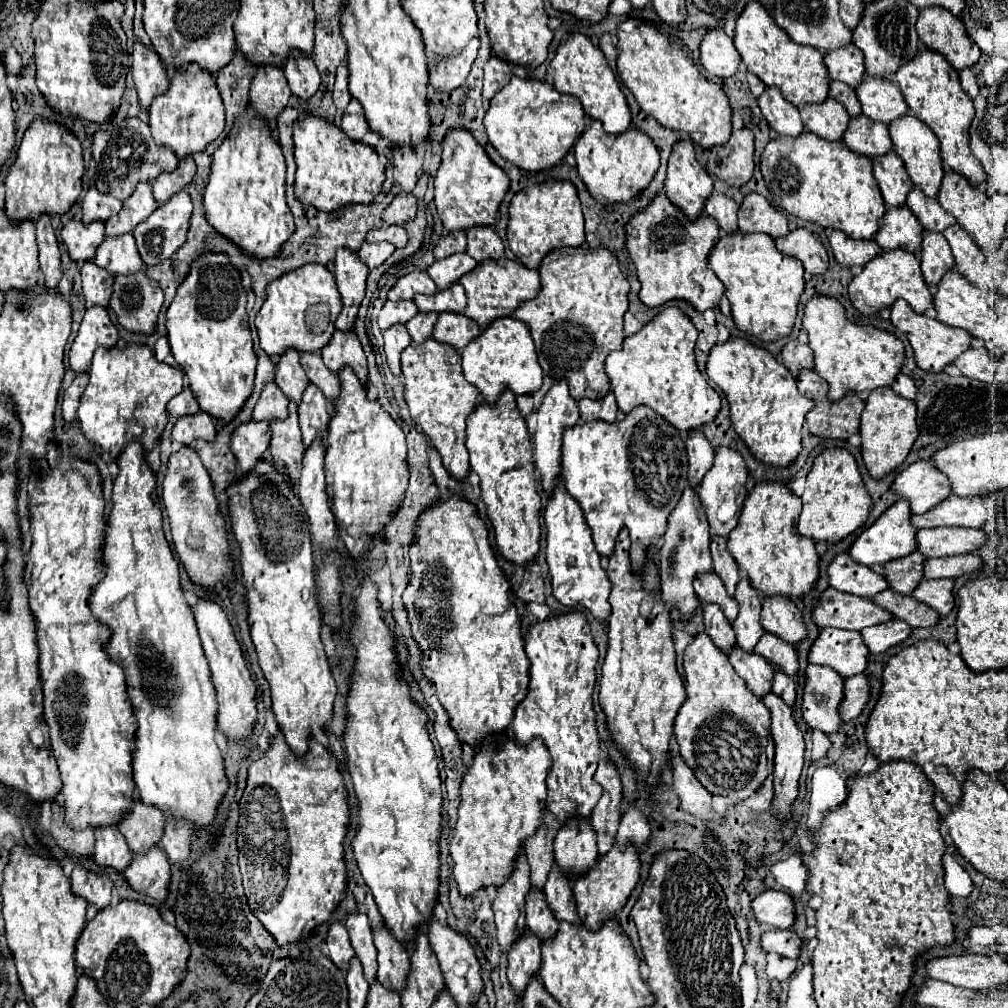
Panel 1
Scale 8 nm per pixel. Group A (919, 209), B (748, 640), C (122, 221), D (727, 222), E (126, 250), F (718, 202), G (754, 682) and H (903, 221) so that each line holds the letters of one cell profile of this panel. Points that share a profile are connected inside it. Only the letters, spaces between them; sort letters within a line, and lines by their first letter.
A
B
C
D F
E
G
H

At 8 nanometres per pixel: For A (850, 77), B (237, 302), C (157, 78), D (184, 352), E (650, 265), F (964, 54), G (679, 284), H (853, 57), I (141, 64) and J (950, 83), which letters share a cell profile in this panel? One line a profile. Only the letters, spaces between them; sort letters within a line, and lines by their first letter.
A H
B D
C I
E G
F
J

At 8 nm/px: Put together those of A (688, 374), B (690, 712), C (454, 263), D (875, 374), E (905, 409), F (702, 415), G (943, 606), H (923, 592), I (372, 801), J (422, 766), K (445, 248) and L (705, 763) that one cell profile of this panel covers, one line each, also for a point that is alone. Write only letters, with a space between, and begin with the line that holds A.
A F
B L
C
D
E
G H
I J
K

